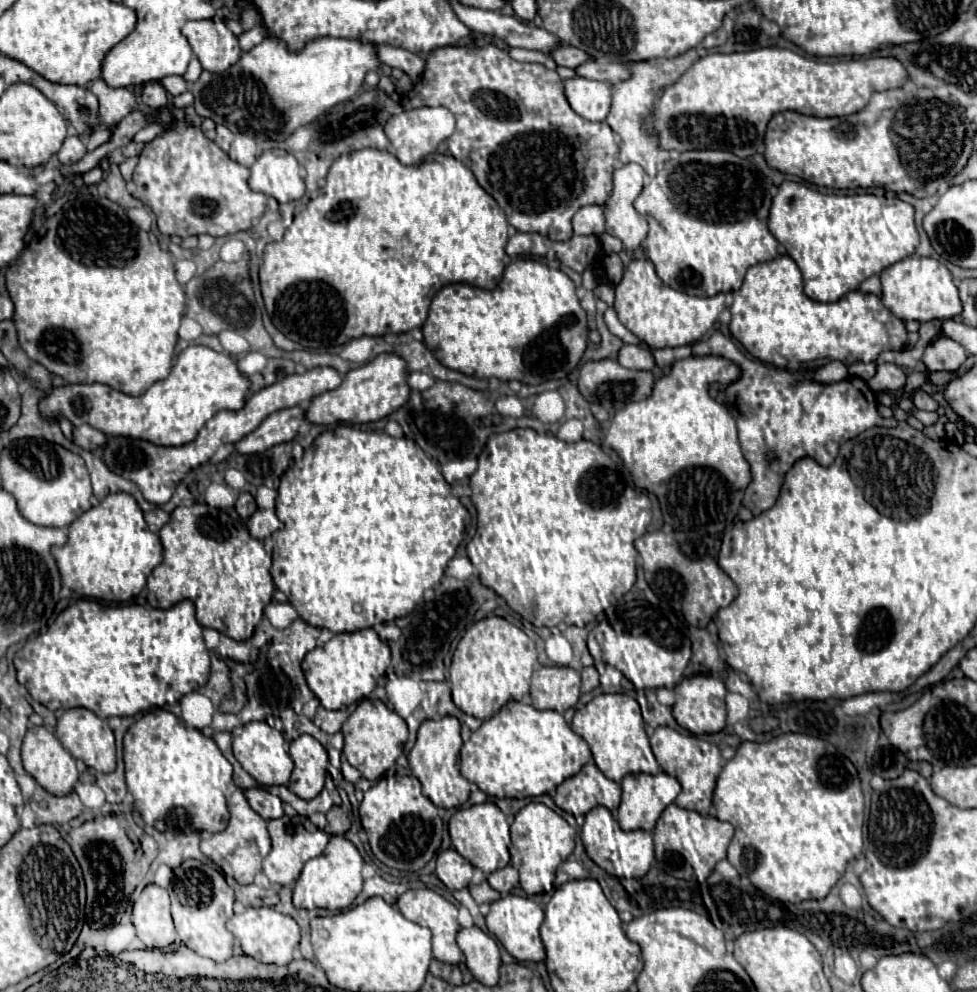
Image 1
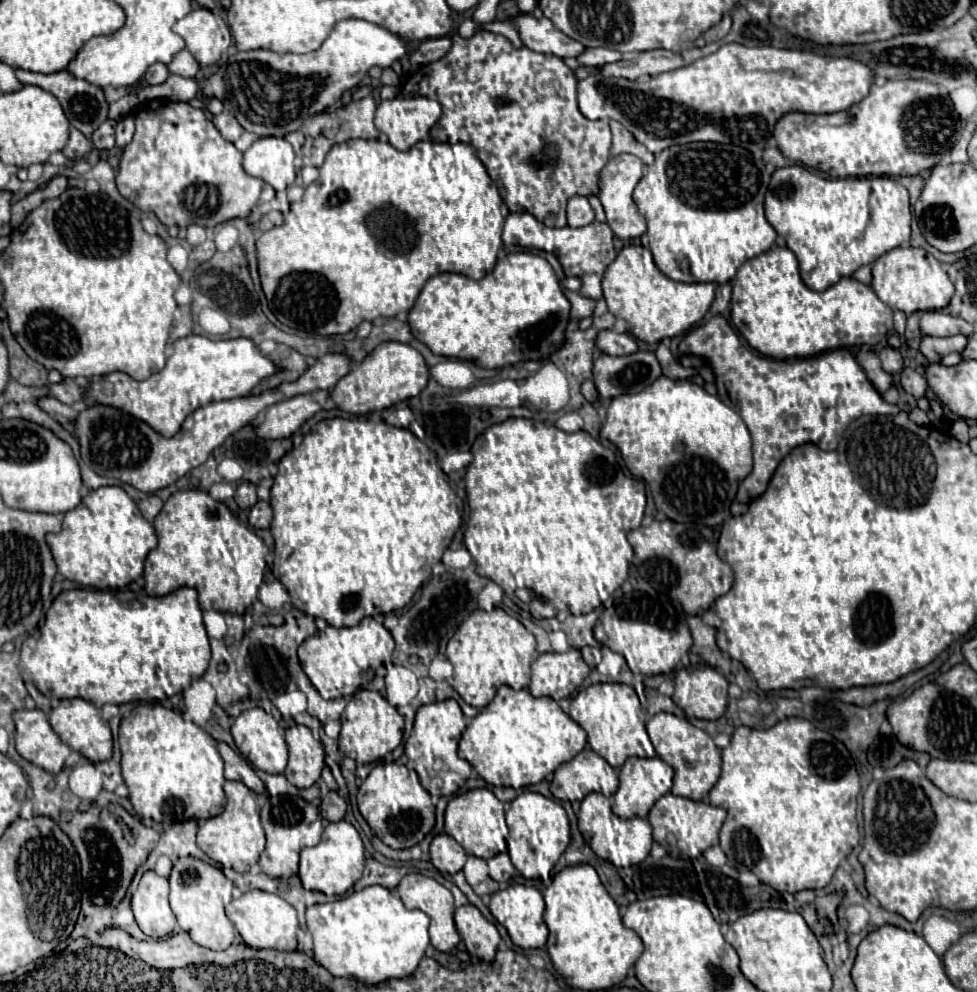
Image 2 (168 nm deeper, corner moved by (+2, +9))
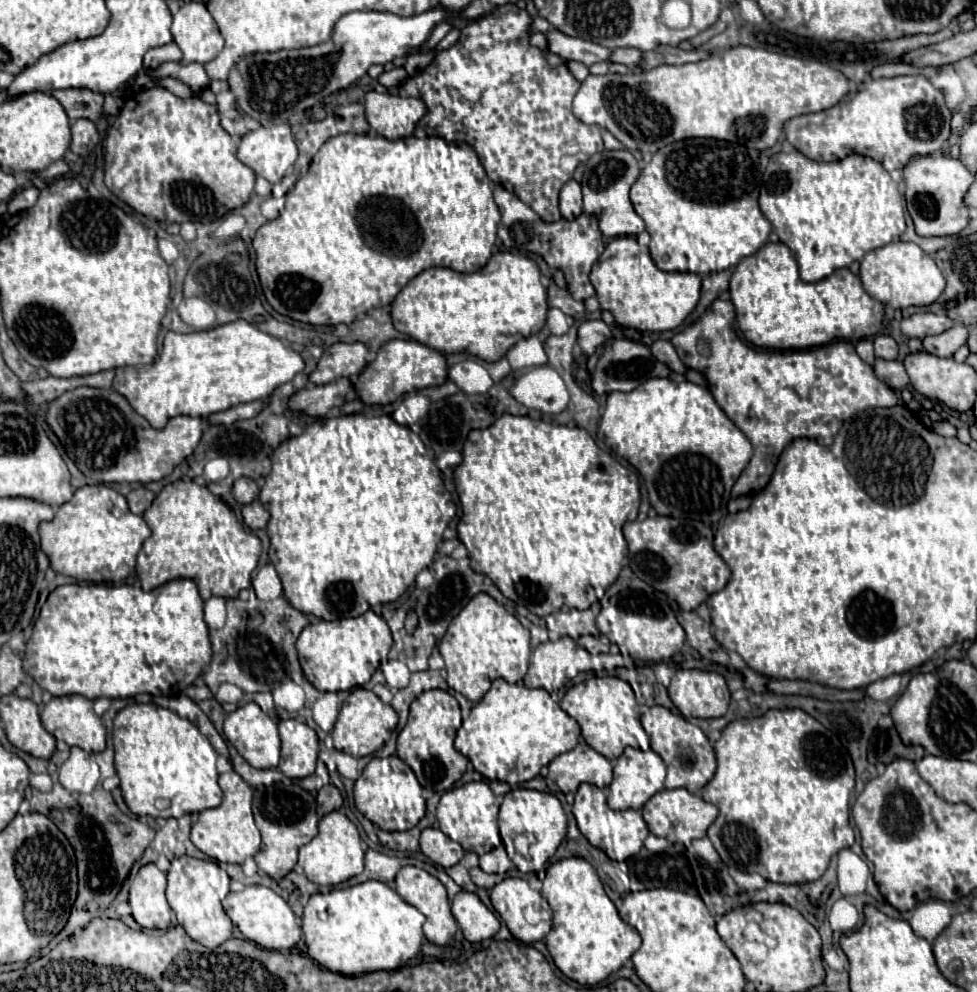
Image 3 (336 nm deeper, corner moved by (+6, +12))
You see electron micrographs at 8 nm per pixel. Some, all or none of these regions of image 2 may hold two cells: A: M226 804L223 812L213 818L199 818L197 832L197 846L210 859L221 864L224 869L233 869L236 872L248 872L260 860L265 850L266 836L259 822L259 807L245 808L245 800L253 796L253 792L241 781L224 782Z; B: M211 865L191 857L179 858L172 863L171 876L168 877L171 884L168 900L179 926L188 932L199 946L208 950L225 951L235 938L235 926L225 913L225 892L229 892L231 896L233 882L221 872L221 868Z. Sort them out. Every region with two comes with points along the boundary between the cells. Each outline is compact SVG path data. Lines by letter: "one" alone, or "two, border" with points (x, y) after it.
A: one
B: one

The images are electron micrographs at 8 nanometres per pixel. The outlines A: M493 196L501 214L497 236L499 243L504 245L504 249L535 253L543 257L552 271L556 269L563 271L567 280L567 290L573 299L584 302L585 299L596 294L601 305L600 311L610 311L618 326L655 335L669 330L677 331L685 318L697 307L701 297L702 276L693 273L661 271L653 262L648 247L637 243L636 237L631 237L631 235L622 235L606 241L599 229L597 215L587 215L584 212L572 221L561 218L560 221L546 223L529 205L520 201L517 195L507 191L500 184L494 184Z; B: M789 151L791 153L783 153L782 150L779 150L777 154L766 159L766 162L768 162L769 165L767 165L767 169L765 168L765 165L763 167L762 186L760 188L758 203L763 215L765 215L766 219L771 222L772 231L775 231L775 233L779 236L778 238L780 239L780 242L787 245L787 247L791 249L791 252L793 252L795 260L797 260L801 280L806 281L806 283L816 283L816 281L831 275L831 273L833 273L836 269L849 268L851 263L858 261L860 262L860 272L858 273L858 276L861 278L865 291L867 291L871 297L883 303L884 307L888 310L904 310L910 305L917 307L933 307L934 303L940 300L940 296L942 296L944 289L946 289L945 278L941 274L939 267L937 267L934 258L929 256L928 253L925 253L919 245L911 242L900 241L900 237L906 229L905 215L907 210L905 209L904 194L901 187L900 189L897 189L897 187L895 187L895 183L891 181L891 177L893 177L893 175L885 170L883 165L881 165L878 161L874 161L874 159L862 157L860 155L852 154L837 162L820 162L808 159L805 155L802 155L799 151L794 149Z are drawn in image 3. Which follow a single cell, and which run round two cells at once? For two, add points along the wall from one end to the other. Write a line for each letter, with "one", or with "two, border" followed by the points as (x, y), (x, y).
A: two, border (607, 241), (601, 254), (594, 261), (589, 271), (590, 283), (596, 293)
B: two, border (899, 241), (891, 241), (873, 248), (860, 262)

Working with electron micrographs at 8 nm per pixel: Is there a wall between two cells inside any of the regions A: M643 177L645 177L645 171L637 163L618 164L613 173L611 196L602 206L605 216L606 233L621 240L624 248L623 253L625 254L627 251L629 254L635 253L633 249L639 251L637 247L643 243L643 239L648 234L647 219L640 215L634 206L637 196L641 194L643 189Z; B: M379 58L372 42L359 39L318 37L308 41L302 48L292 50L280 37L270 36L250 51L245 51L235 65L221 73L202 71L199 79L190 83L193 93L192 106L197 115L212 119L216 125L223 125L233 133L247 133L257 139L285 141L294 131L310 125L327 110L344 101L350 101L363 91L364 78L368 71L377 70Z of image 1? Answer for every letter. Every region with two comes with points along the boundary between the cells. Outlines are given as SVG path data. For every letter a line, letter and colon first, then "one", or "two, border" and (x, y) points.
A: one
B: one

